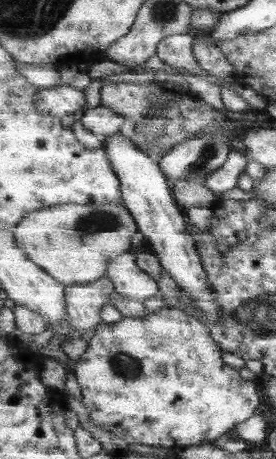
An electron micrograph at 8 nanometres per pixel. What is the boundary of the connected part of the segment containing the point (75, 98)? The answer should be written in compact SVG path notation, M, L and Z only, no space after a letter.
M64 86L53 89L43 89L39 92L38 107L43 114L65 118L79 110L85 111L88 101L87 94L81 88Z

